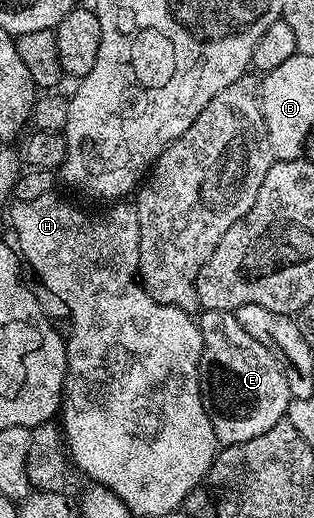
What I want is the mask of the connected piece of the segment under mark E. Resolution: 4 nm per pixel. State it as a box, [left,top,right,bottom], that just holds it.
[197,309,292,446]

